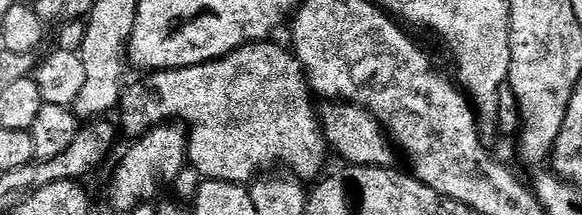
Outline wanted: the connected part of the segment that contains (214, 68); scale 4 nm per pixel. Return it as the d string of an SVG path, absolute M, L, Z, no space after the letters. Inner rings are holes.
M273 42L249 43L210 63L155 71L146 78L149 79L146 83L137 83L134 87L132 84L121 96L119 104L121 123L125 126L126 133L140 137L170 121L190 123L193 132L190 130L187 135L187 159L192 170L202 180L214 179L249 185L262 173L276 172L273 171L276 167L286 167L289 170L286 172L292 173L301 181L316 180L326 170L327 144L325 135L321 132L318 108L313 108L315 95L310 90L305 71L293 51L284 51L279 44Z

